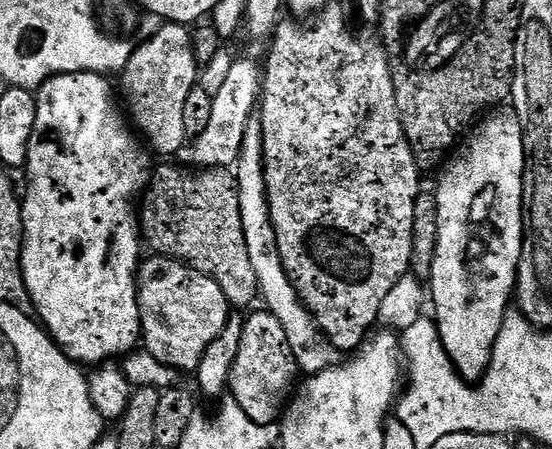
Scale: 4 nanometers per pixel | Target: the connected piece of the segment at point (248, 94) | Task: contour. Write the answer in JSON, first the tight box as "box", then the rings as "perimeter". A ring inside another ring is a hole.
{"box":[192,58,263,168],"perimeter":[[[241,58],[234,59],[219,94],[213,96],[211,122],[207,122],[207,130],[203,130],[203,134],[199,134],[192,141],[193,160],[197,166],[229,168],[236,165],[237,155],[243,146],[243,134],[247,132],[247,126],[254,119],[255,109],[259,104],[262,79],[263,68],[260,63]]]}

